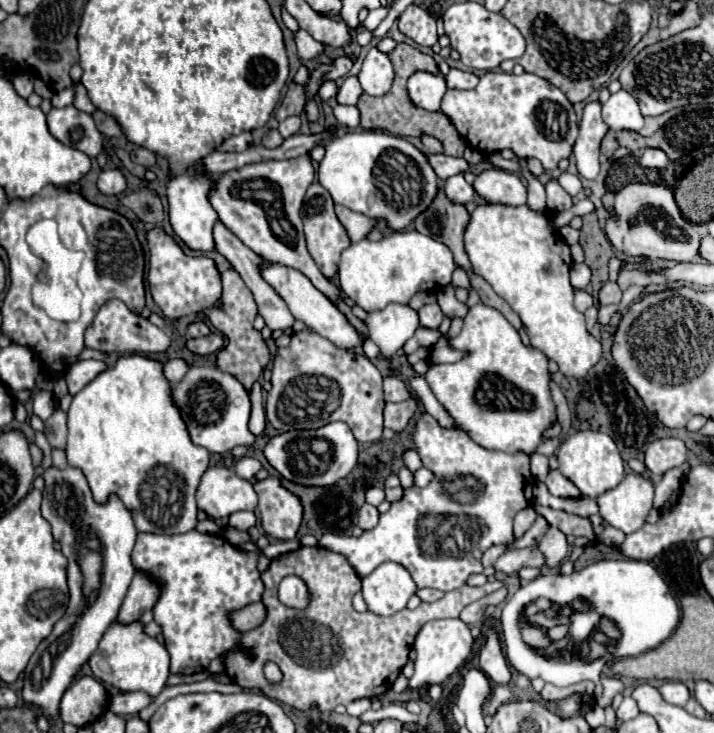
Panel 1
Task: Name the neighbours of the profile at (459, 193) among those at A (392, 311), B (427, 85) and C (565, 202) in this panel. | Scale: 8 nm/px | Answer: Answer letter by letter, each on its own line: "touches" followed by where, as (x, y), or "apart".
A: apart
B: apart
C: apart

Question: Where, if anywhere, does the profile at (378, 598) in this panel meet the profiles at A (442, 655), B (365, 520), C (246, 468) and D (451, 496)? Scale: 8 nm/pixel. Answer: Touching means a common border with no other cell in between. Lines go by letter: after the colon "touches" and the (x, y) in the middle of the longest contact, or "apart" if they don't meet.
A: apart
B: apart
C: apart
D: touches (399, 564)

